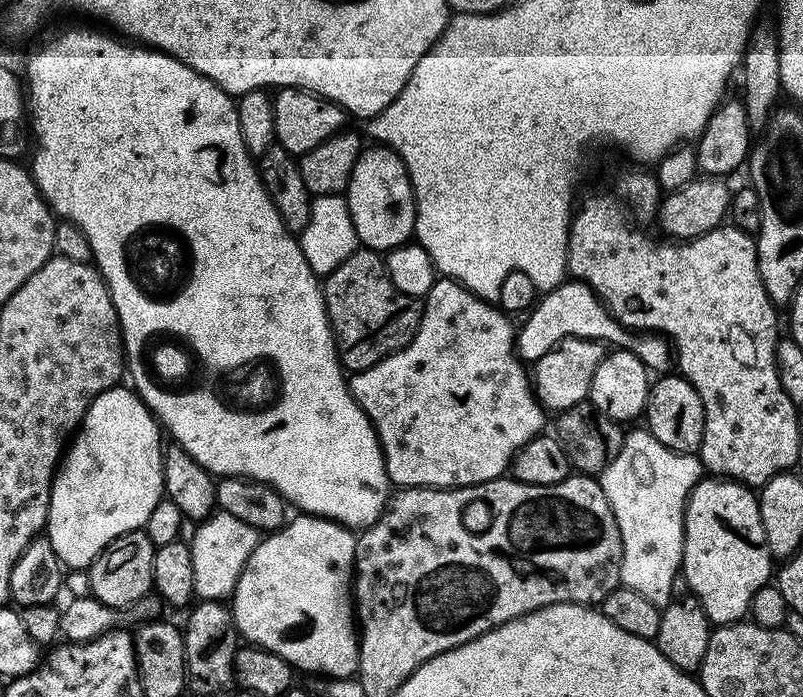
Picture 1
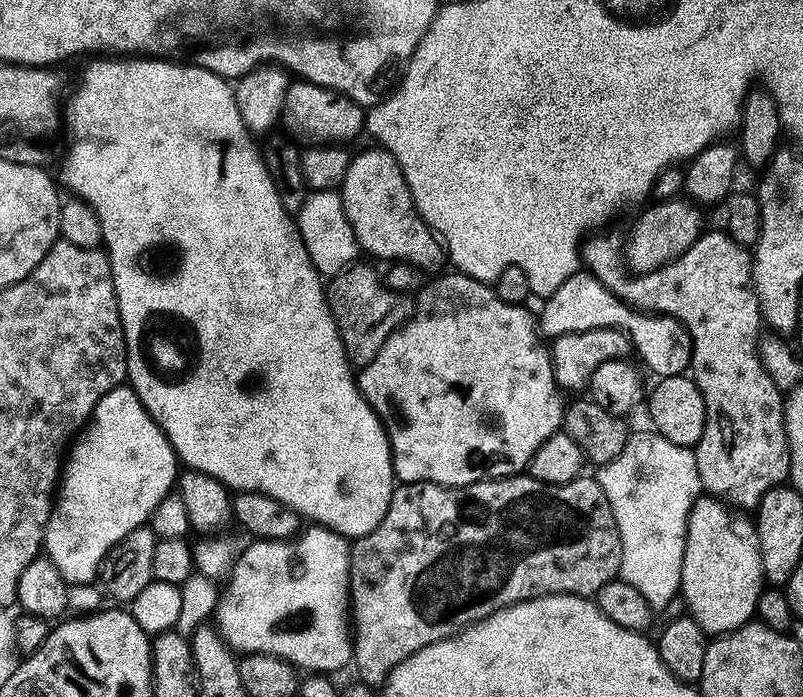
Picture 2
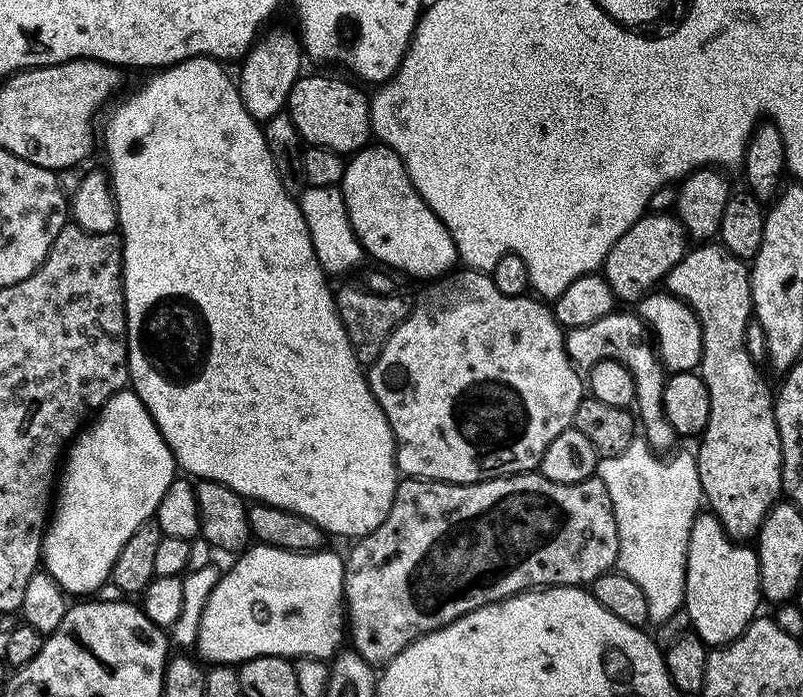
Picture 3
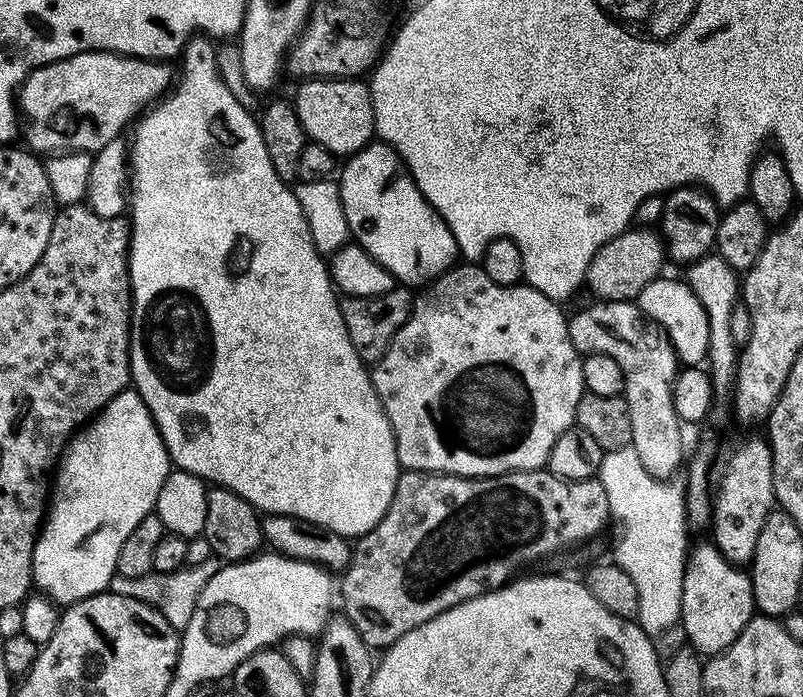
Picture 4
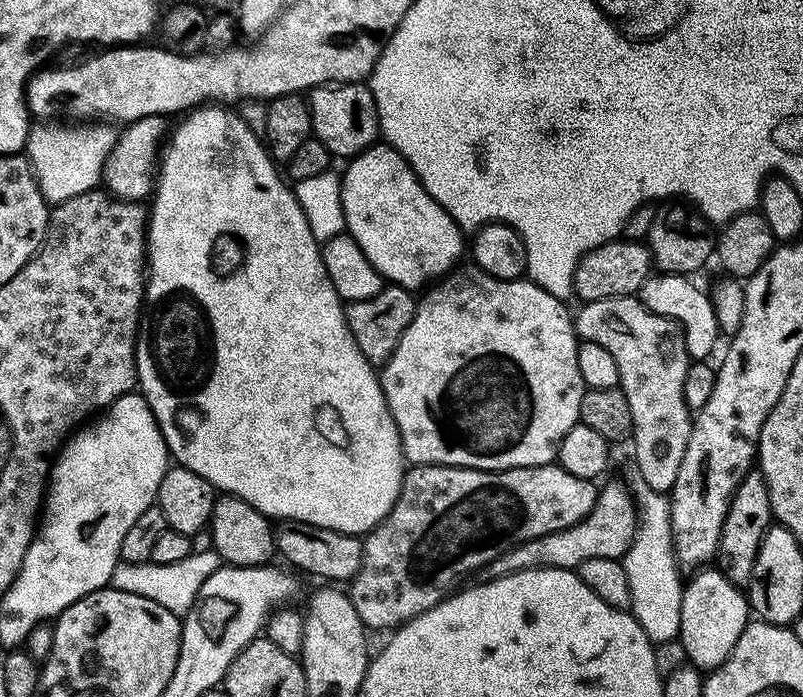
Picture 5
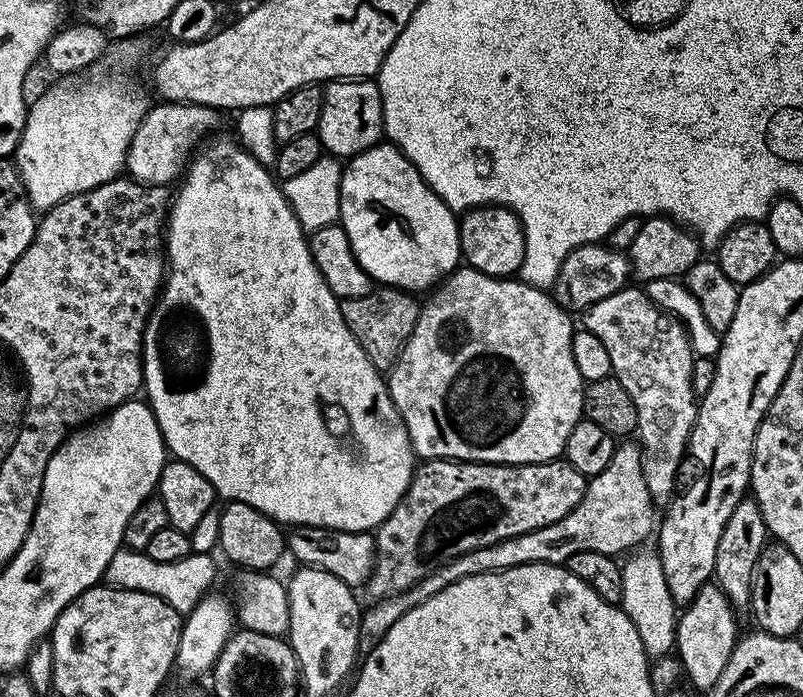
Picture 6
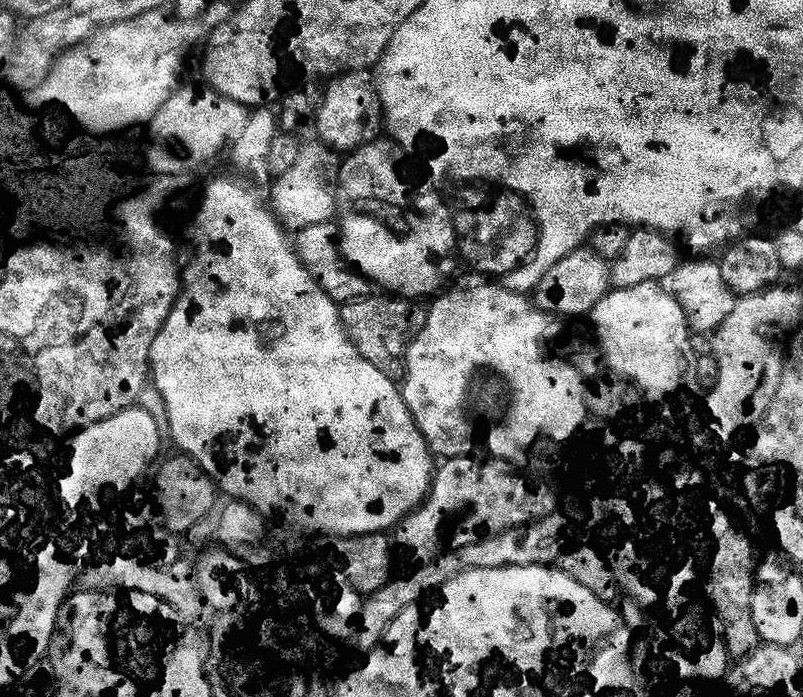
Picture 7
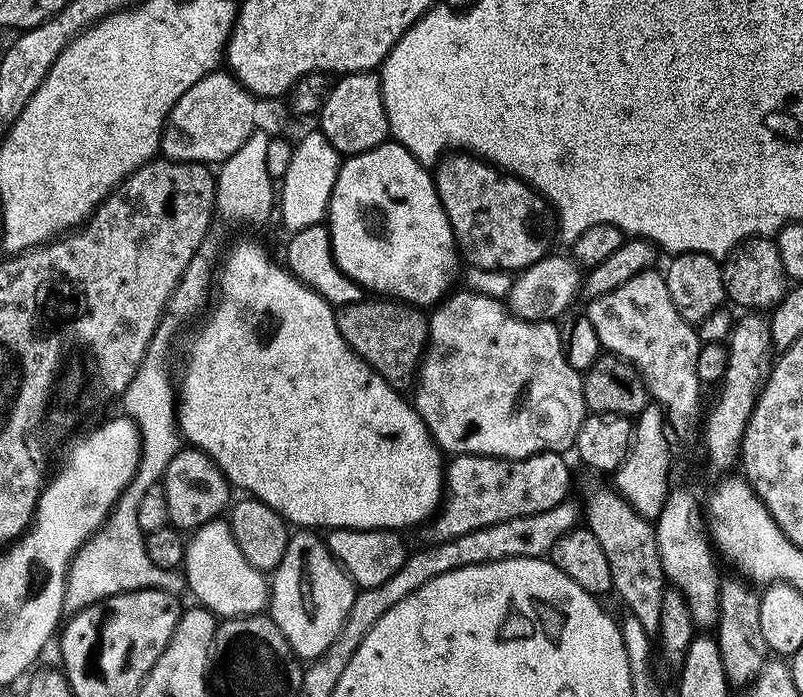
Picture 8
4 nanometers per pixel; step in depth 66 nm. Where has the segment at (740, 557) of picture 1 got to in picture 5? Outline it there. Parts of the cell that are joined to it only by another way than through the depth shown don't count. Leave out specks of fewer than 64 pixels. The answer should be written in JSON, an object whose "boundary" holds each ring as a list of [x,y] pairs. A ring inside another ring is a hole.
{"boundary":[[[708,566],[697,571],[692,580],[683,585],[684,597],[680,603],[680,631],[678,641],[684,647],[687,663],[694,668],[711,670],[717,668],[734,650],[734,642],[750,623],[750,605],[745,589],[730,582],[719,567]]]}

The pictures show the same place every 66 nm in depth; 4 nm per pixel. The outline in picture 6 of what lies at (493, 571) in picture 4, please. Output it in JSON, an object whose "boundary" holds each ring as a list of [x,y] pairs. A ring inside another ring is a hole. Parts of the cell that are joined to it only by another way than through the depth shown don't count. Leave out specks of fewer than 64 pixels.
{"boundary":[[[563,458],[547,460],[541,464],[479,464],[473,460],[424,460],[417,463],[406,494],[398,502],[398,506],[394,506],[391,514],[381,522],[380,527],[375,529],[376,565],[372,567],[372,577],[368,580],[366,591],[372,595],[373,601],[384,600],[387,596],[396,596],[407,588],[413,588],[418,581],[426,578],[440,565],[447,564],[449,560],[457,560],[459,556],[470,554],[470,550],[482,550],[486,546],[494,546],[506,538],[530,534],[530,530],[542,530],[542,526],[550,526],[554,522],[566,518],[566,514],[570,514],[570,510],[574,510],[574,506],[578,506],[578,502],[582,502],[587,485],[588,480],[585,476],[578,474],[578,470],[574,470],[574,466],[570,466]]]}

